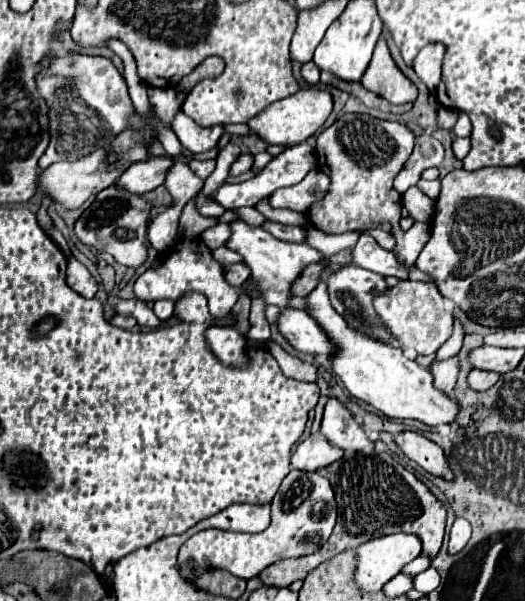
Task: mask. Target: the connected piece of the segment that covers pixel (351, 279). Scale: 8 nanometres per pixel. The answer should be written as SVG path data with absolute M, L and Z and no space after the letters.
M321 260L319 262L323 266L323 282L329 284L329 298L331 298L331 306L347 320L347 324L369 336L369 338L375 338L375 340L381 340L381 342L387 342L391 344L393 342L393 334L387 330L387 326L383 324L383 320L377 316L375 308L373 308L373 298L381 296L385 290L387 290L387 284L385 284L385 276L381 274L375 274L371 270L365 270L365 268L359 268L355 264L351 266L345 266L341 268L339 272L335 274L329 274L329 264L327 260Z

